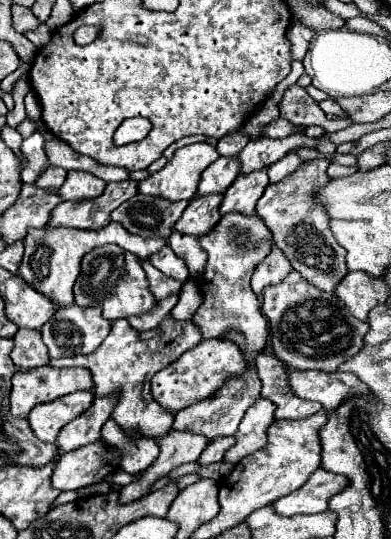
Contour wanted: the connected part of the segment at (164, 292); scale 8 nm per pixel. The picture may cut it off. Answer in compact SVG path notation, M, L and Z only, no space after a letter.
M147 260L143 262L143 268L145 268L145 272L147 272L149 288L151 288L151 292L155 294L157 300L163 300L163 298L169 298L169 296L181 292L181 286L183 286L181 282L167 278L163 272L159 272L157 268L153 268Z

